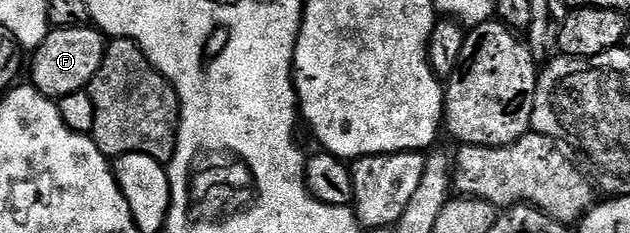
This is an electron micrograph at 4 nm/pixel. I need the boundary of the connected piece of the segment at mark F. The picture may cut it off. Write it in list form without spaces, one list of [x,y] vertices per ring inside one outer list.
[[[68,27],[67,29],[51,28],[50,34],[40,43],[40,47],[33,50],[34,62],[29,62],[29,80],[35,89],[39,89],[45,97],[57,99],[64,95],[81,93],[89,86],[90,81],[100,71],[106,58],[108,38],[97,27]]]

